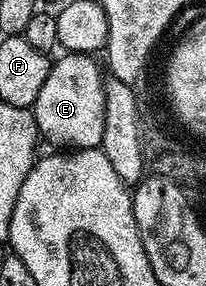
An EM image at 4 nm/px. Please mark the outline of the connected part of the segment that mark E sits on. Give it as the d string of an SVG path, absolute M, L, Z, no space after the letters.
M65 53L62 59L52 64L47 73L47 81L43 81L43 89L39 89L39 97L31 108L40 138L54 143L57 149L97 149L101 146L103 137L103 119L105 117L105 81L97 68L96 58L93 55L74 55Z

